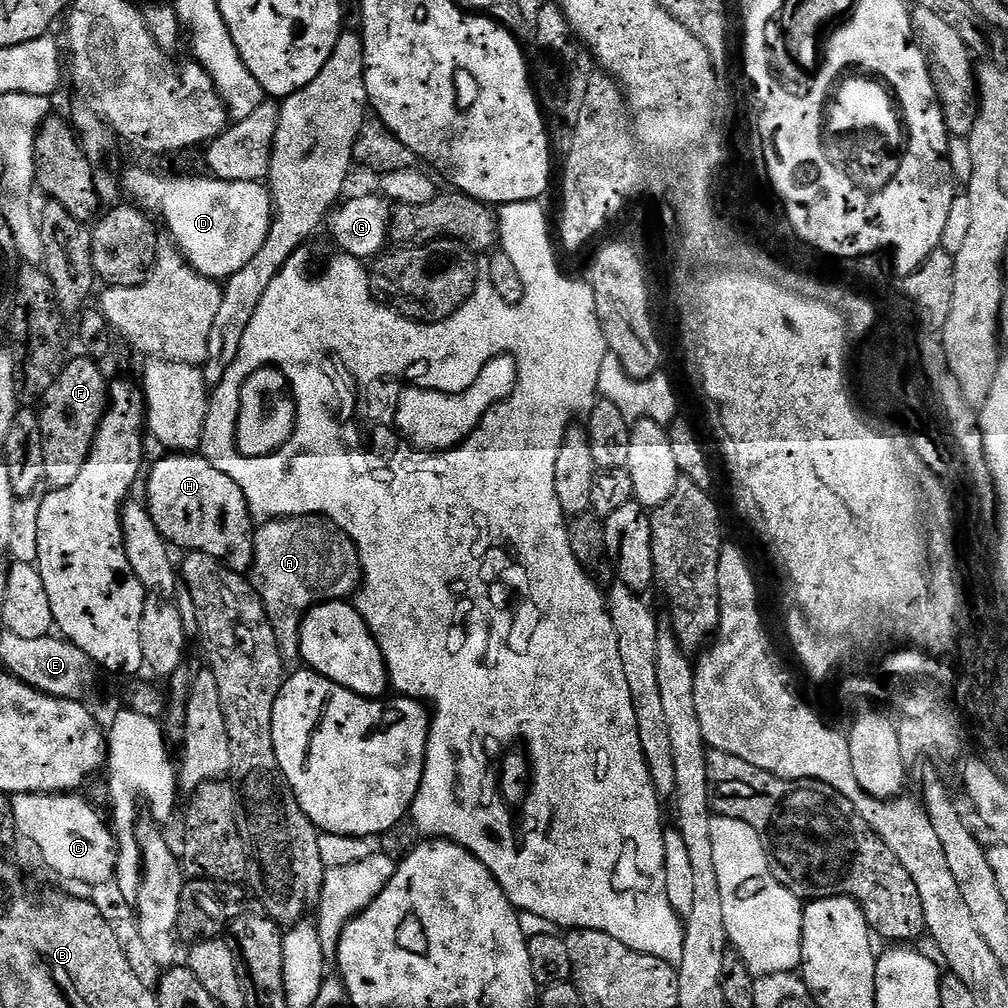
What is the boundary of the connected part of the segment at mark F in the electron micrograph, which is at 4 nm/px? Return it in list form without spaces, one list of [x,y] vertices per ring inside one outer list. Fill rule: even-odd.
[[[80,354],[80,357],[69,359],[64,365],[62,374],[50,390],[42,398],[44,405],[39,405],[38,413],[41,434],[44,438],[42,449],[45,455],[45,476],[52,488],[65,488],[82,474],[82,466],[86,466],[88,456],[92,452],[92,444],[101,424],[104,413],[110,403],[110,380],[104,377],[101,365],[95,359]]]

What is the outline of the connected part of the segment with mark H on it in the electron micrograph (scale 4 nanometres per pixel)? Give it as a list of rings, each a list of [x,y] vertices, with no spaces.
[[[168,454],[152,468],[148,476],[148,513],[154,518],[154,526],[164,535],[169,545],[176,544],[188,552],[205,552],[214,559],[225,564],[230,570],[241,574],[251,569],[255,558],[255,531],[252,511],[248,509],[246,498],[234,482],[234,478],[226,478],[222,470],[213,468],[202,454]]]

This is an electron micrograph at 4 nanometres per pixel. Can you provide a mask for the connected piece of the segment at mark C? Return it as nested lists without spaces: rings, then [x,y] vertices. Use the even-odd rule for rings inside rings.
[[[21,792],[19,794],[12,796],[12,805],[14,806],[14,822],[18,822],[18,830],[20,831],[20,836],[23,839],[28,839],[34,847],[40,851],[40,856],[44,859],[44,864],[52,872],[57,872],[60,876],[65,876],[68,880],[77,880],[80,884],[104,884],[113,879],[116,874],[116,838],[110,827],[109,821],[104,820],[102,817],[96,813],[96,808],[92,804],[87,804],[86,801],[80,797],[80,794],[53,794],[50,792]]]

